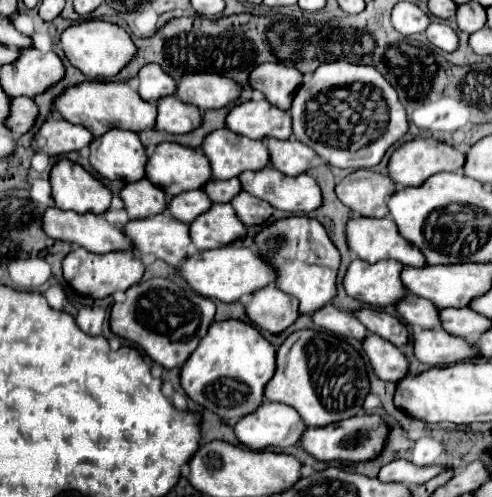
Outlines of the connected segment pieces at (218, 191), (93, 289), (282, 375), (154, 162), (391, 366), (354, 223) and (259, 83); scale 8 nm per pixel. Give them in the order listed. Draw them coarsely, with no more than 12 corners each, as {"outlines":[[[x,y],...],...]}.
{"outlines":[[[214,179],[204,191],[214,203],[230,203],[242,191],[238,179]],[[132,251],[68,253],[64,279],[94,299],[144,275]],[[328,331],[278,349],[266,399],[308,427],[362,413],[364,357]],[[160,143],[146,179],[174,197],[212,179],[204,151]],[[378,335],[364,339],[374,373],[398,383],[410,363],[394,343]],[[390,217],[350,219],[350,251],[368,263],[424,267]],[[262,63],[250,85],[272,105],[290,109],[302,73],[282,63]]]}

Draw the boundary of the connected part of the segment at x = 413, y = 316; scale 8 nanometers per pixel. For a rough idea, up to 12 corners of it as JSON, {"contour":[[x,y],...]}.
{"contour":[[408,293],[396,313],[412,327],[434,329],[440,309]]}

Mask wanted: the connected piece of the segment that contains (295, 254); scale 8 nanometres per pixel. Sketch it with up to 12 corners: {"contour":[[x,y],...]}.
{"contour":[[310,217],[256,235],[276,287],[312,315],[336,297],[340,253]]}

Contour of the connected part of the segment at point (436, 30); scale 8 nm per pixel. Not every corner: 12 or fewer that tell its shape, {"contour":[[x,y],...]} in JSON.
{"contour":[[444,23],[426,29],[428,41],[446,53],[458,49],[458,33]]}

